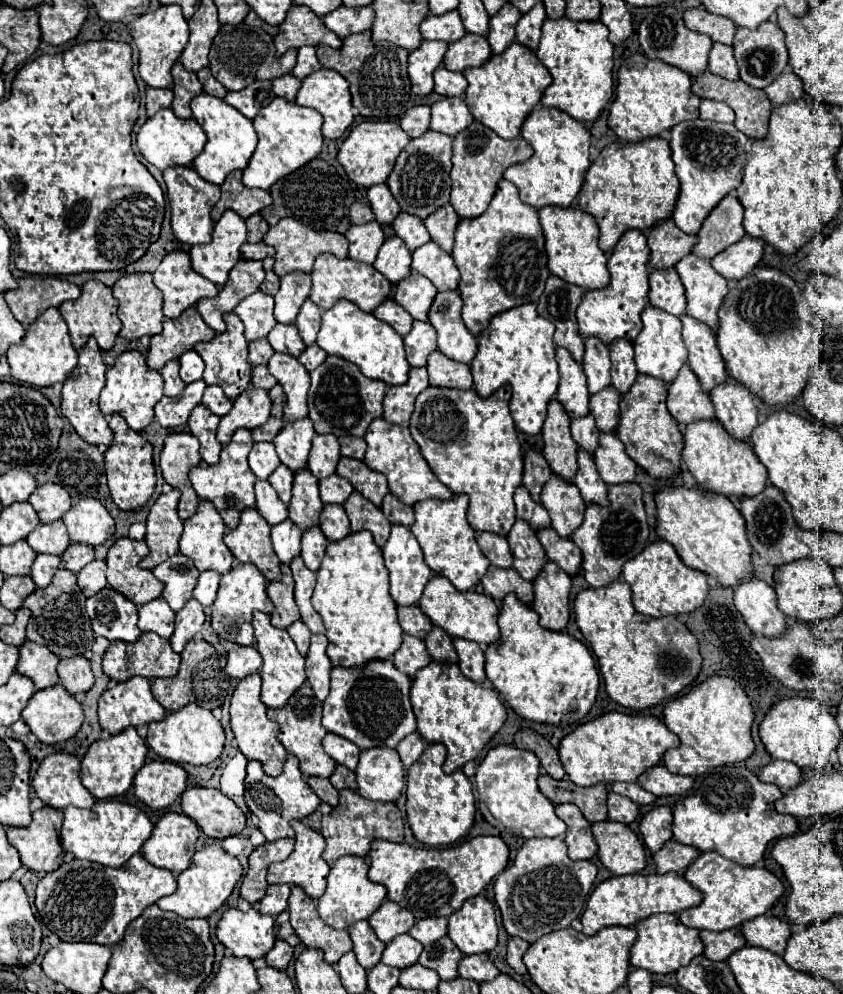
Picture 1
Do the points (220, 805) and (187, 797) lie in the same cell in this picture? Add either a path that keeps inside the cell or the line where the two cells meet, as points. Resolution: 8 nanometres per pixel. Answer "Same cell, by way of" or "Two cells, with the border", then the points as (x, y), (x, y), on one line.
Same cell, by way of (208, 809)

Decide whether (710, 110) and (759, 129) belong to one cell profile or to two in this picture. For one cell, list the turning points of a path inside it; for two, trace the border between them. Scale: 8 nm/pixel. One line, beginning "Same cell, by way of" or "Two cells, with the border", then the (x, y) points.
Two cells, with the border (701, 99), (710, 99), (718, 102), (725, 102), (726, 104), (728, 104), (728, 106), (732, 108), (735, 114), (734, 123)

